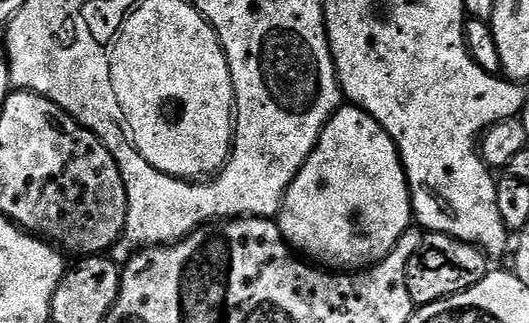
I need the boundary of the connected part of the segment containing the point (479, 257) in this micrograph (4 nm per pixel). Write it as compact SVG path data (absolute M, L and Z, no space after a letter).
M442 232L423 235L420 246L416 246L416 254L408 258L406 271L408 294L416 306L455 296L476 286L476 282L486 277L488 271L486 263L488 263L488 257L477 244L458 240L454 236L445 236Z

